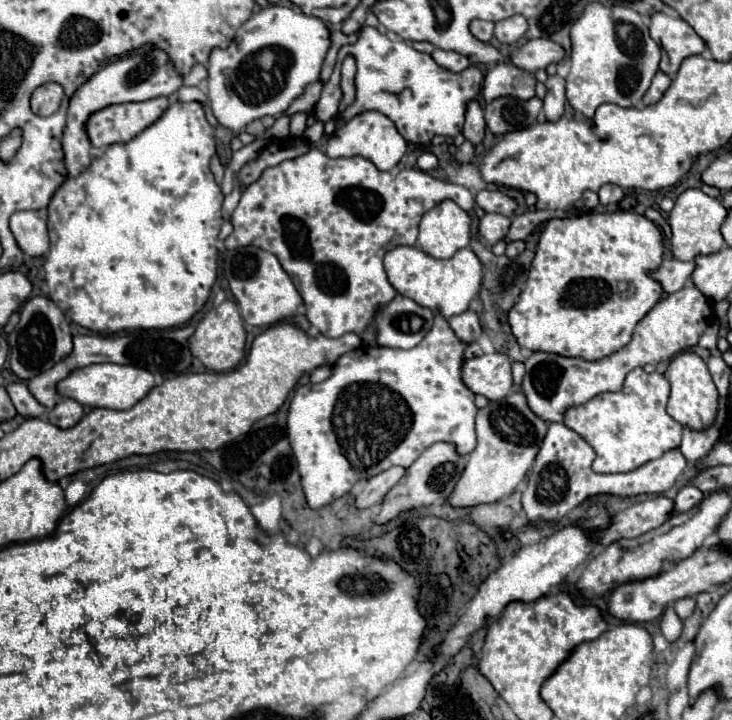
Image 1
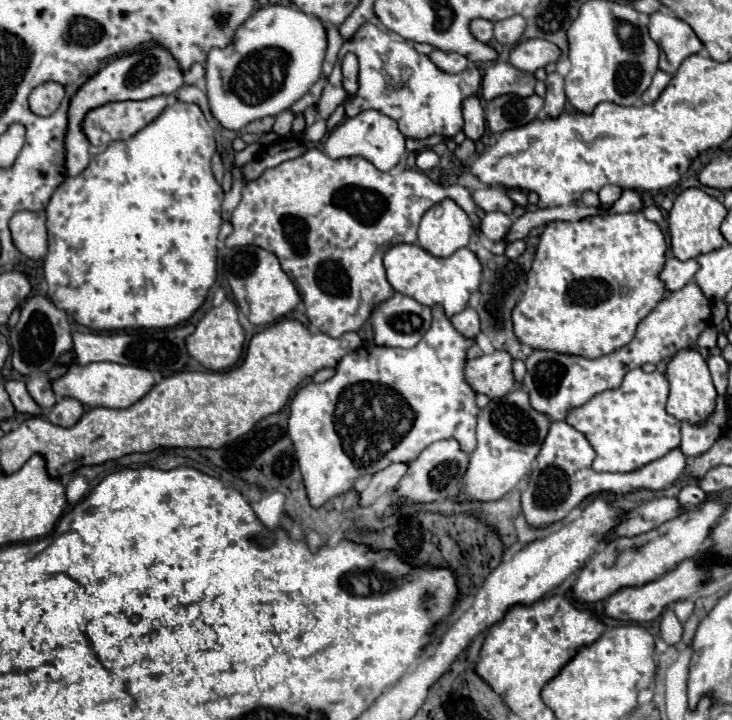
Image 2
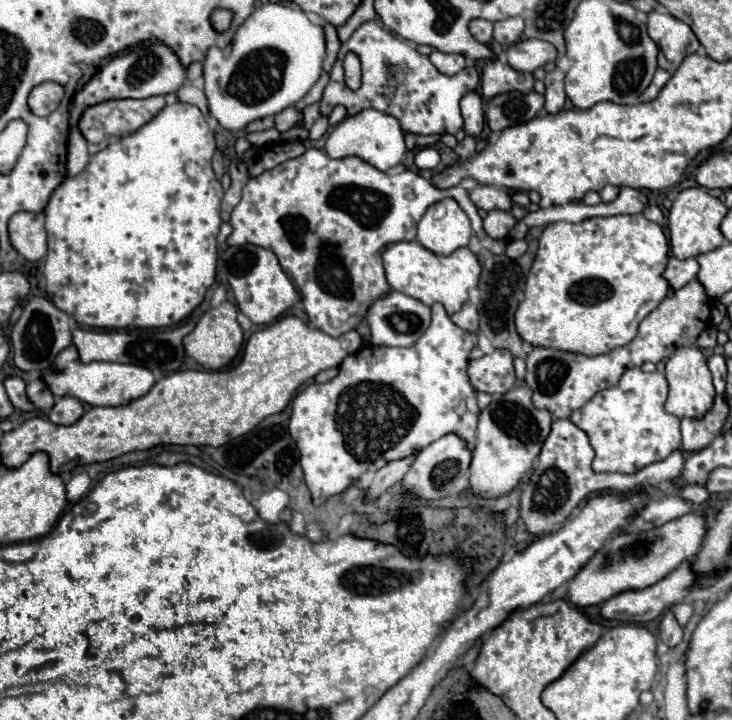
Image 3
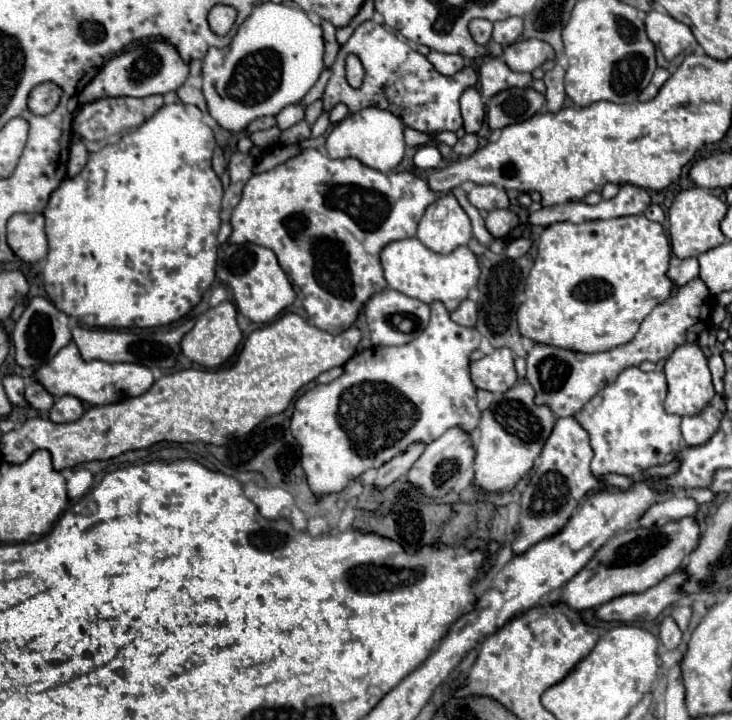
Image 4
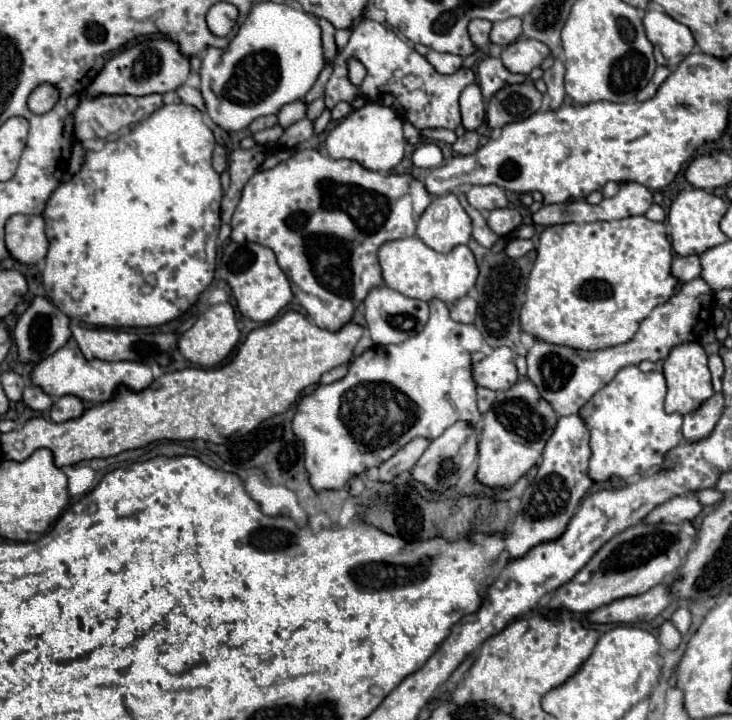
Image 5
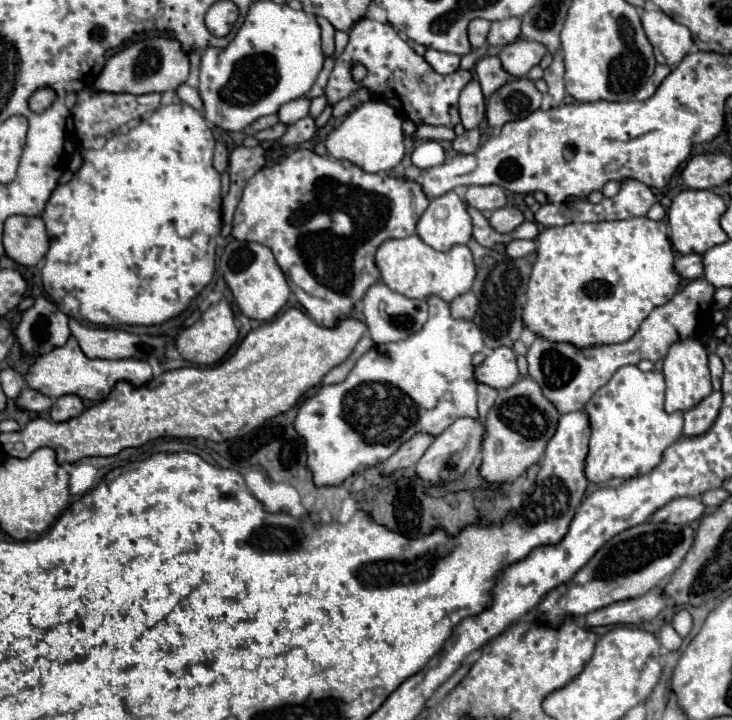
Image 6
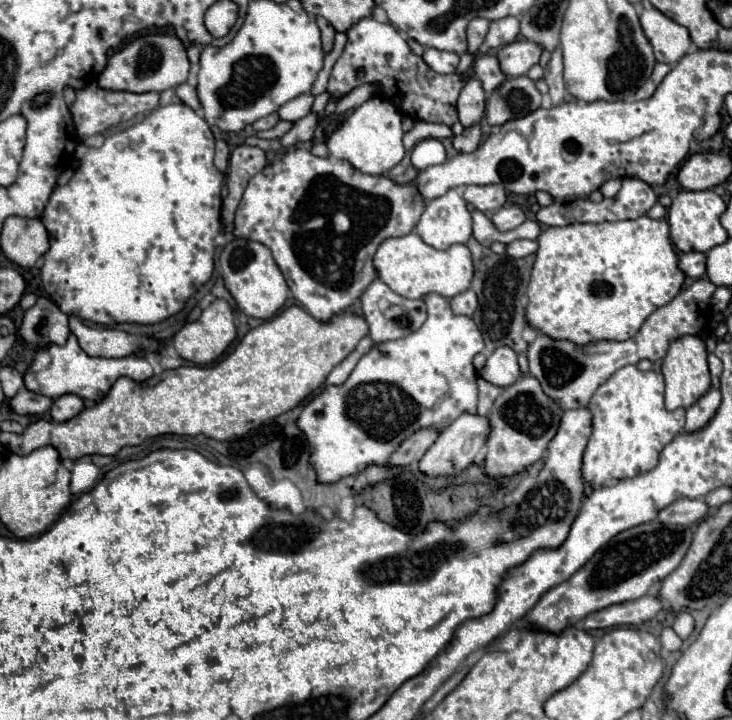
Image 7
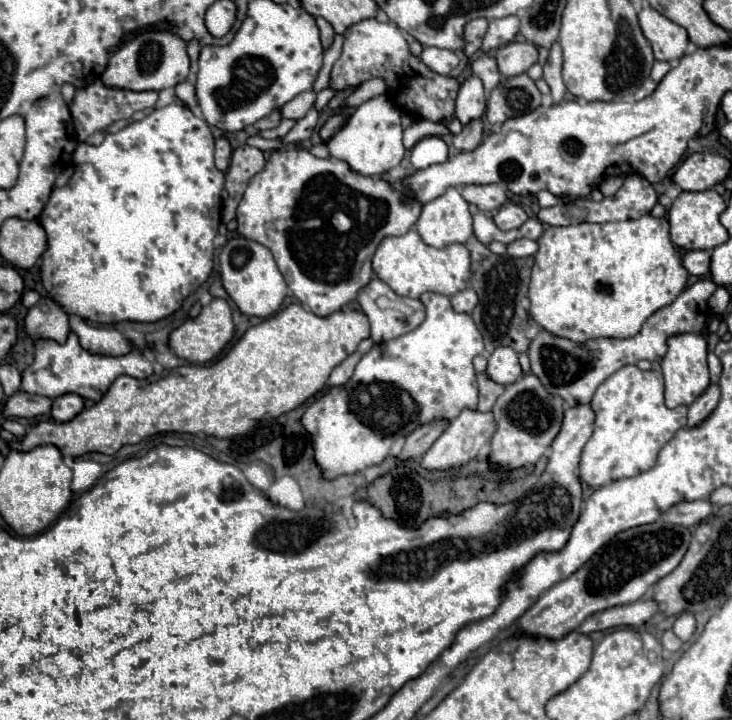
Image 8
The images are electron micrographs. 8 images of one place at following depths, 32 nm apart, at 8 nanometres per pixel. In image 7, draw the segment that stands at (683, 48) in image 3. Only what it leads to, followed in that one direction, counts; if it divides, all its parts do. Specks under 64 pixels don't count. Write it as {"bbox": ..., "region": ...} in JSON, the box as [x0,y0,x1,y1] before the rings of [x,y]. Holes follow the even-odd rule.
{"bbox":[640,10,690,64],"region":[[[644,10],[640,14],[640,22],[646,38],[654,48],[654,56],[658,62],[676,64],[690,48],[690,32],[664,16],[660,10]]]}

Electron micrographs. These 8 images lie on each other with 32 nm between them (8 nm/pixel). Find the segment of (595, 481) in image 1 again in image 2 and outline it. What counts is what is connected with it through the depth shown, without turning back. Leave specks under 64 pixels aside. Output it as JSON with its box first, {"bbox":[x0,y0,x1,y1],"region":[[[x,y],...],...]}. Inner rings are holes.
{"bbox":[522,422,686,528],"region":[[[552,422],[548,436],[542,444],[542,450],[536,458],[534,472],[530,474],[528,488],[522,492],[522,512],[532,528],[550,526],[560,522],[572,508],[576,508],[584,498],[600,492],[614,492],[614,494],[632,494],[638,490],[664,490],[676,482],[676,478],[686,468],[684,454],[676,448],[668,452],[664,458],[658,458],[640,470],[628,474],[598,474],[592,470],[594,450],[588,440],[576,432],[566,422]]]}

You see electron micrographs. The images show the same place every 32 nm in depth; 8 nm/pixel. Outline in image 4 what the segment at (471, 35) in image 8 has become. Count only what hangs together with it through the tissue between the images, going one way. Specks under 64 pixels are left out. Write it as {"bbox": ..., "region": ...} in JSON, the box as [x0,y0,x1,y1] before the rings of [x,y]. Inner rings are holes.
{"bbox":[470,20,492,46],"region":[[[472,20],[470,22],[470,34],[478,44],[486,46],[492,38],[492,22],[490,20]]]}

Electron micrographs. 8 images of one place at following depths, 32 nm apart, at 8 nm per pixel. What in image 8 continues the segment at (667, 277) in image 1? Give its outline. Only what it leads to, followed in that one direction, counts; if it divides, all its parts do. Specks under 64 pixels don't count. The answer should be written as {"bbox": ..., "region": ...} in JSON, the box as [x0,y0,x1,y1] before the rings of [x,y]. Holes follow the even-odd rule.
{"bbox":[682,250,710,276],"region":[[[692,250],[682,256],[682,266],[688,270],[690,276],[704,276],[708,272],[710,254],[704,250]]]}

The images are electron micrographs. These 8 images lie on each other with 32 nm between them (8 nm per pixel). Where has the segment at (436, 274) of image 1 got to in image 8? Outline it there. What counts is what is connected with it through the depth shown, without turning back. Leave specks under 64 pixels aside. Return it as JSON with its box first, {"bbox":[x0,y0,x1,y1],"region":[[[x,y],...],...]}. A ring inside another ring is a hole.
{"bbox":[372,230,470,298],"region":[[[416,230],[404,236],[384,238],[372,258],[374,274],[386,282],[396,294],[408,298],[420,298],[424,292],[436,292],[444,296],[454,296],[468,286],[470,280],[470,252],[464,244],[450,244],[448,248],[432,248],[422,242]]]}

